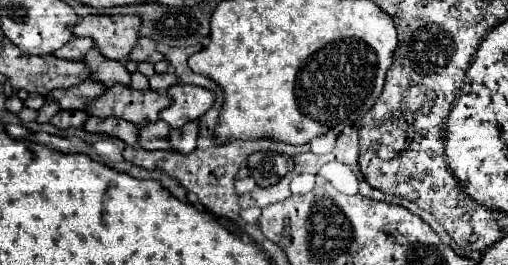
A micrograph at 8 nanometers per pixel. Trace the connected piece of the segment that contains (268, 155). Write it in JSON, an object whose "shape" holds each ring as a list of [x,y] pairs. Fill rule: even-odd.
{"shape":[[[257,152],[257,154],[251,154],[247,160],[251,178],[261,188],[277,184],[285,174],[289,174],[293,170],[293,166],[295,164],[289,156],[275,154],[275,152]]]}

